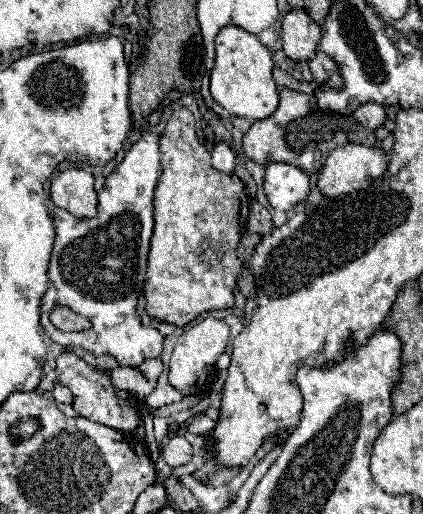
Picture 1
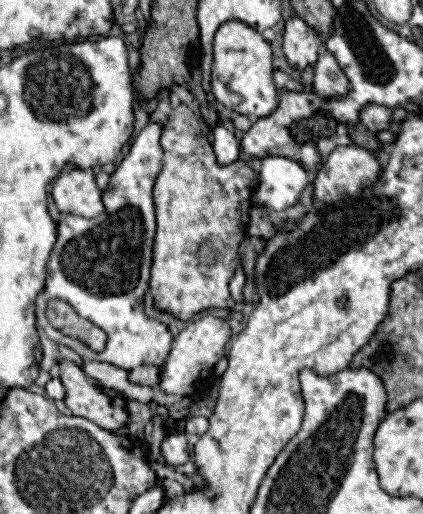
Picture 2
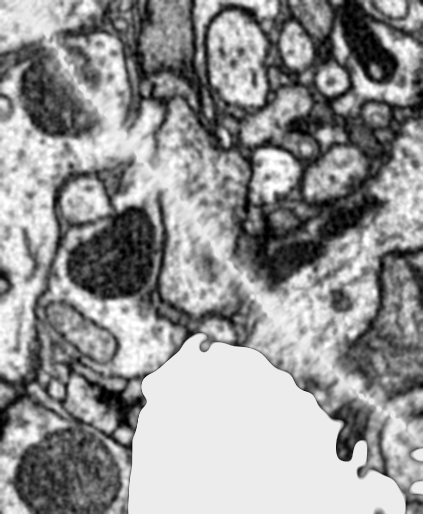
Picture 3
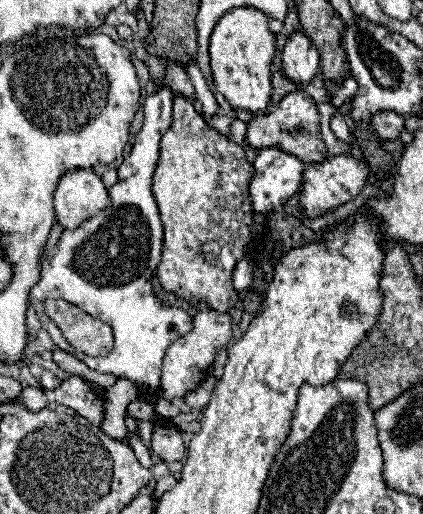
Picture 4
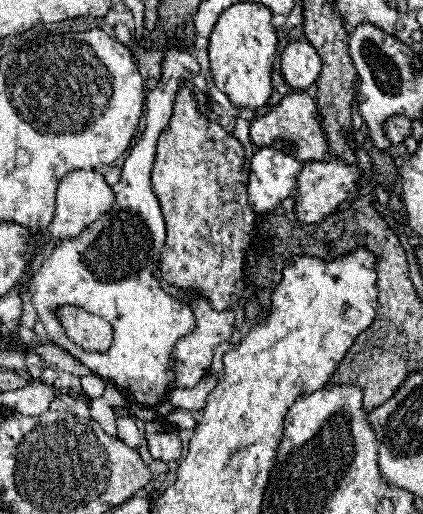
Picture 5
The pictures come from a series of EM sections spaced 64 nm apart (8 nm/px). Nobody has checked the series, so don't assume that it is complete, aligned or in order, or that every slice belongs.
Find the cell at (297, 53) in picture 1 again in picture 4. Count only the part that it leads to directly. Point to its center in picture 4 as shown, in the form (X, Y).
(301, 61)

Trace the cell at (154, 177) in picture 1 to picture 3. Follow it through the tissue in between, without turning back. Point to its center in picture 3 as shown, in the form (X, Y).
(101, 268)

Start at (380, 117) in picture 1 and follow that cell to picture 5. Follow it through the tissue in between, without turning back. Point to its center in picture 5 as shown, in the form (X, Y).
(398, 129)

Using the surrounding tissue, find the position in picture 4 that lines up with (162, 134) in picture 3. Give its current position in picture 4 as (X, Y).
(167, 139)

